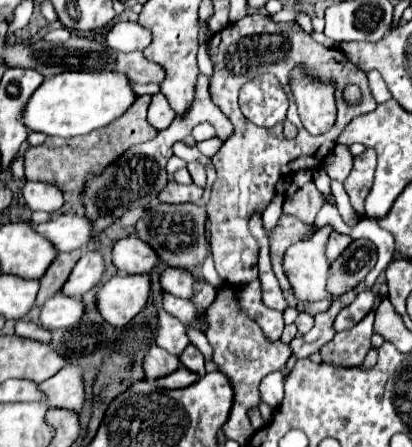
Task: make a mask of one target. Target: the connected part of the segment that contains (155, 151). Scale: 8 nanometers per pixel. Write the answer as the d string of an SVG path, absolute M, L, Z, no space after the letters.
M198 74L196 98L194 98L194 104L188 108L188 112L184 112L184 116L176 116L174 124L170 124L166 130L162 130L156 138L128 148L128 152L120 154L104 172L92 172L92 176L88 176L88 184L84 186L84 192L82 192L82 196L84 196L82 204L84 204L84 216L88 216L88 220L92 220L92 236L106 230L130 208L144 206L158 198L162 188L168 184L166 162L172 156L174 142L182 140L184 136L191 133L194 126L201 122L210 122L223 142L234 132L232 122L210 100L208 78L204 74Z

